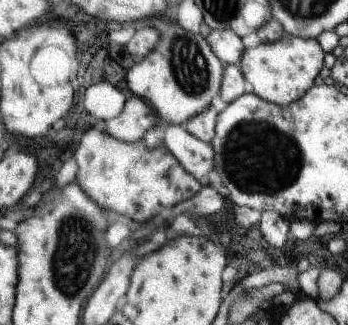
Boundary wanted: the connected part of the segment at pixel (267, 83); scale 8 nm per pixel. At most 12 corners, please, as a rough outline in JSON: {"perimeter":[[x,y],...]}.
{"perimeter":[[285,32],[244,49],[250,92],[286,106],[324,66],[318,39]]}

